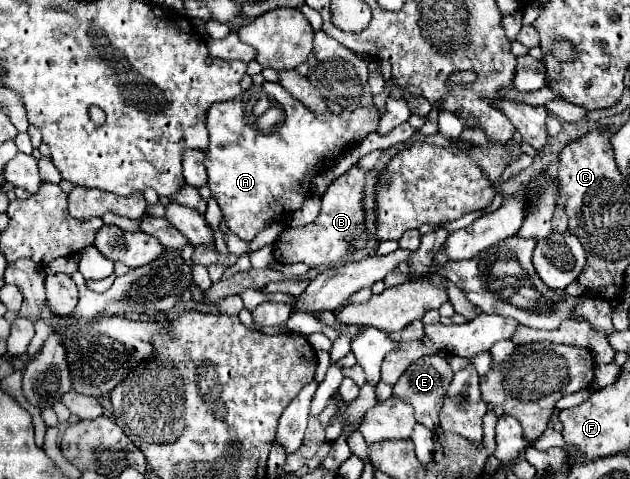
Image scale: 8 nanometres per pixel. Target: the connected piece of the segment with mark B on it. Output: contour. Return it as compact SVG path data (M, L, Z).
M353 166L343 176L333 180L321 198L323 200L321 212L315 218L315 222L283 230L273 242L273 258L281 264L303 262L309 268L317 268L317 266L335 266L341 260L349 260L349 256L363 250L367 246L367 236L363 226L363 206L361 206L365 176L367 170Z

